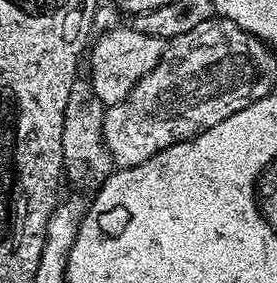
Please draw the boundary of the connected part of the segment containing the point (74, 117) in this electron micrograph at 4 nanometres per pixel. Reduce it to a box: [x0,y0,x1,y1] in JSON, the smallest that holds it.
[61,78,115,190]

